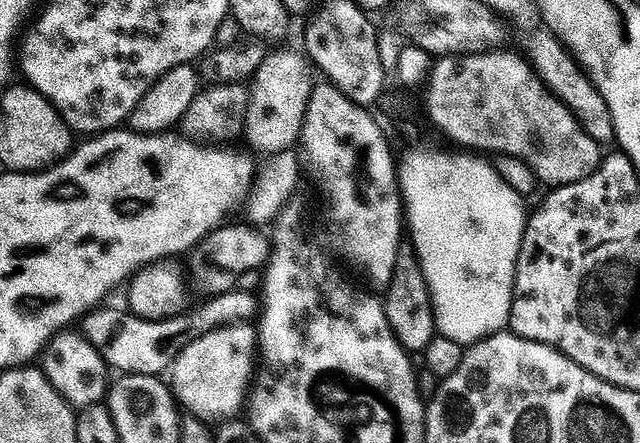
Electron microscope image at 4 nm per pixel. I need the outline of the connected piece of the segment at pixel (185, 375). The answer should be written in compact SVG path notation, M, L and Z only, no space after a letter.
M250 323L229 325L196 339L173 360L172 392L177 404L187 414L207 423L223 423L237 418L245 405L247 408L252 393L250 380L254 377L254 349L256 353L259 341L255 326Z

